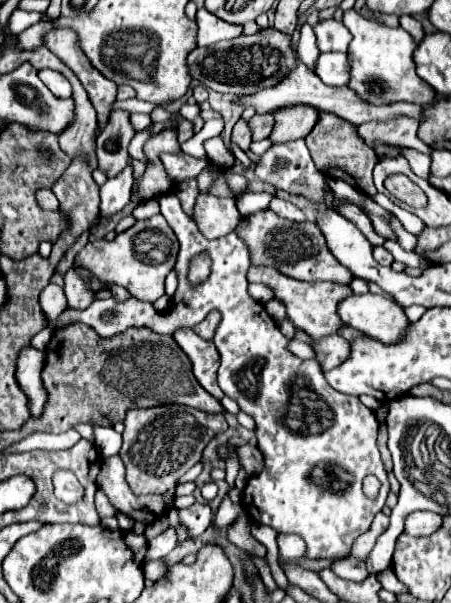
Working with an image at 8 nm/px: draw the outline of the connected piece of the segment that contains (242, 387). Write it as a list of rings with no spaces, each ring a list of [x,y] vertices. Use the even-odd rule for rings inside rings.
[[[174,192],[160,196],[160,212],[168,220],[170,228],[174,230],[174,234],[178,236],[178,242],[180,242],[178,260],[174,266],[174,270],[178,274],[178,288],[176,288],[176,294],[172,296],[172,308],[166,312],[156,312],[152,308],[152,304],[138,300],[136,296],[130,296],[128,300],[122,300],[122,302],[118,302],[114,296],[110,296],[104,300],[96,300],[86,310],[66,308],[56,318],[54,328],[66,328],[70,324],[82,322],[86,326],[92,326],[100,334],[100,338],[118,336],[128,328],[148,328],[162,336],[174,336],[174,332],[180,328],[194,328],[200,320],[204,320],[204,316],[212,308],[220,310],[222,320],[220,320],[220,324],[216,328],[216,336],[214,336],[214,344],[220,354],[218,386],[222,388],[222,392],[226,396],[230,396],[232,400],[238,402],[242,412],[250,414],[256,420],[258,448],[264,454],[264,470],[256,476],[250,476],[250,480],[244,488],[244,498],[242,498],[244,510],[250,514],[250,518],[256,524],[270,526],[278,534],[298,534],[306,542],[306,558],[310,558],[310,560],[344,560],[344,558],[348,558],[354,538],[358,538],[360,534],[364,534],[370,528],[372,516],[384,508],[388,492],[390,492],[388,474],[382,466],[380,452],[376,446],[378,420],[376,420],[374,412],[368,410],[356,396],[336,392],[324,380],[322,368],[316,360],[302,360],[288,350],[290,340],[278,330],[276,322],[270,318],[270,314],[264,310],[264,306],[248,294],[250,282],[248,282],[246,274],[252,266],[250,248],[244,244],[244,240],[238,236],[236,230],[218,238],[218,240],[202,238],[200,230],[196,228],[196,222],[182,210],[180,200]],[[202,250],[206,250],[212,256],[212,274],[198,288],[190,288],[190,284],[186,282],[188,262],[192,256],[196,256],[196,252],[202,252]],[[106,310],[112,310],[118,314],[114,318],[114,322],[102,322],[100,316]],[[306,424],[330,424],[330,426],[326,430],[306,434],[306,428],[304,428]],[[368,474],[378,476],[382,482],[380,494],[374,500],[366,498],[362,492],[362,478]]]

